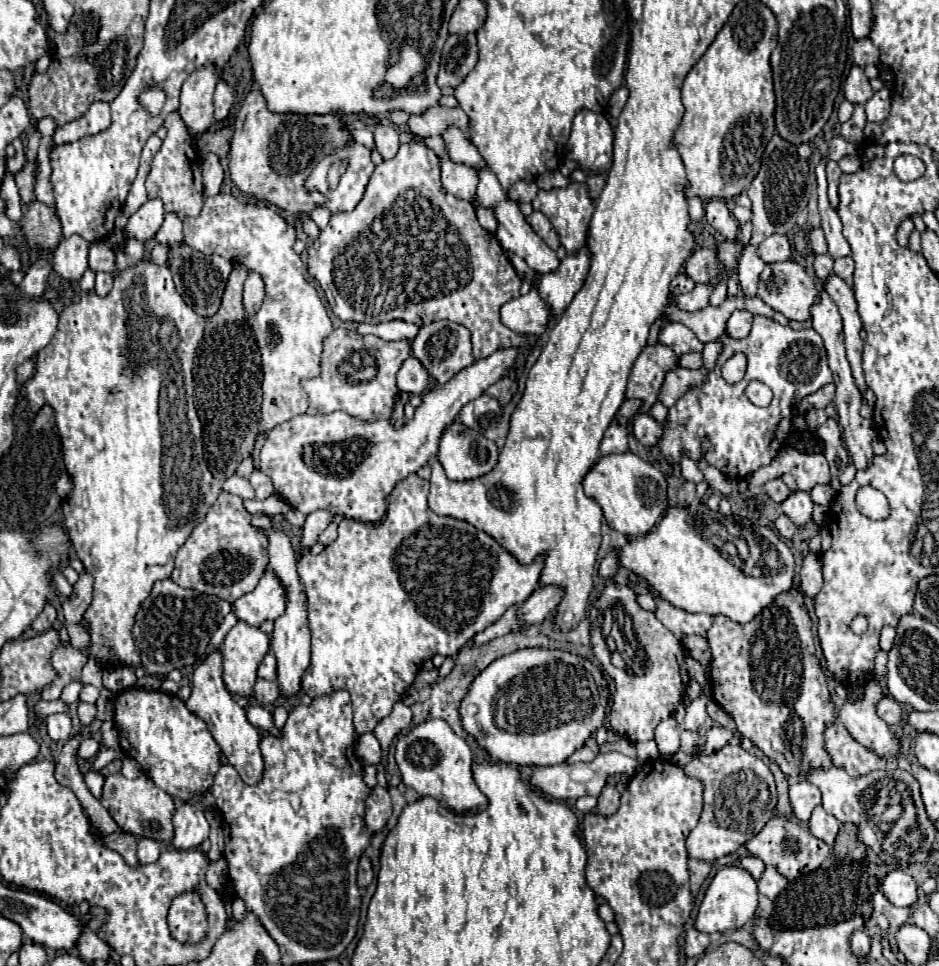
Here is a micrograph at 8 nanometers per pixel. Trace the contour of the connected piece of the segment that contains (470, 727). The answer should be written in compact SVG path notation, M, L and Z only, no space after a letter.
M526 648L498 658L474 678L468 694L460 702L460 720L464 730L476 738L494 762L514 766L552 766L564 762L572 752L582 748L590 734L602 726L608 696L608 682L604 680L602 670L590 660L562 650Z

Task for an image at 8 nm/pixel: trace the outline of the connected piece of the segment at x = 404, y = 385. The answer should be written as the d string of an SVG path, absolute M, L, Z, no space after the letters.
M410 356L402 368L398 370L398 388L408 394L422 394L424 388L430 382L428 370L422 366L422 362L414 356Z

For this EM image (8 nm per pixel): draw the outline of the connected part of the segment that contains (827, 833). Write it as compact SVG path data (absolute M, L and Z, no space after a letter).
M816 806L812 812L812 818L808 822L810 834L824 840L826 844L834 844L834 838L840 830L840 822L836 822L836 818L832 818L830 814L826 814L826 810L822 806Z

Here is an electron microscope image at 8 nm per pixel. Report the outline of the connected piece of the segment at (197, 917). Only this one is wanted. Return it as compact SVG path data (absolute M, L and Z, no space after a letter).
M196 890L178 894L168 910L168 928L172 938L182 944L198 944L206 938L206 908Z

